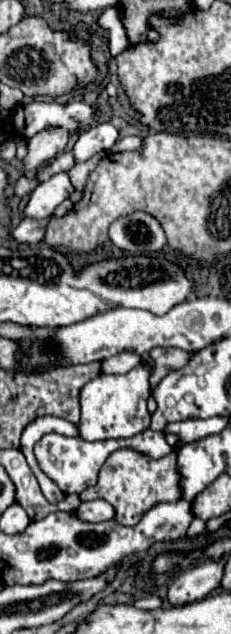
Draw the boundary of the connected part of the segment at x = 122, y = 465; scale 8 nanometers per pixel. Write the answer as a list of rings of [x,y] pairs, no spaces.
[[[120,448],[104,462],[98,482],[90,488],[86,488],[80,494],[82,502],[102,498],[116,510],[116,520],[124,526],[136,526],[142,516],[160,502],[176,502],[182,498],[182,474],[178,470],[176,454],[168,454],[162,458],[150,458],[142,452],[136,452],[132,448]]]

